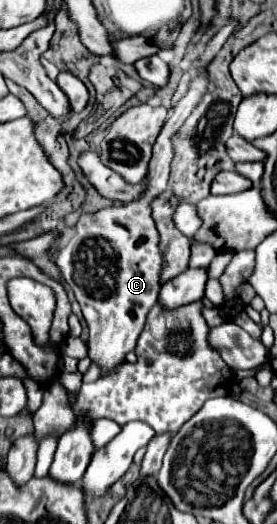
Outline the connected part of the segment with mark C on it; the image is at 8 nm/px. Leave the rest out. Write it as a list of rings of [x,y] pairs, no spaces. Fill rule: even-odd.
[[[206,73],[192,81],[186,97],[178,103],[172,117],[164,123],[162,133],[154,143],[148,175],[144,179],[146,191],[142,193],[142,197],[128,203],[104,207],[90,215],[82,215],[74,227],[74,235],[58,251],[56,265],[60,267],[66,283],[70,285],[82,307],[82,315],[90,329],[88,355],[92,361],[102,365],[102,375],[108,375],[118,363],[124,361],[124,355],[134,349],[136,339],[144,329],[146,315],[156,305],[160,291],[158,275],[162,267],[162,255],[158,251],[158,231],[150,217],[150,201],[158,193],[166,191],[170,161],[174,155],[170,135],[174,135],[188,119],[204,91]]]

